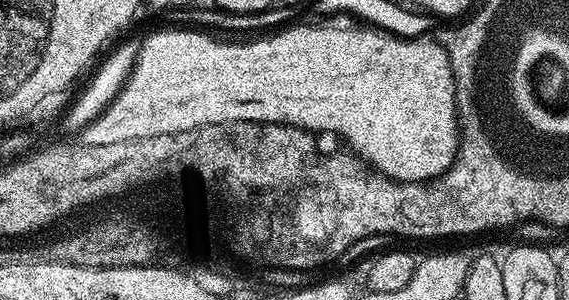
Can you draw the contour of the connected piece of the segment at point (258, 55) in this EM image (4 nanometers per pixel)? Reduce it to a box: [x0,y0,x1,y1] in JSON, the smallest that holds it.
[80,25,458,183]

